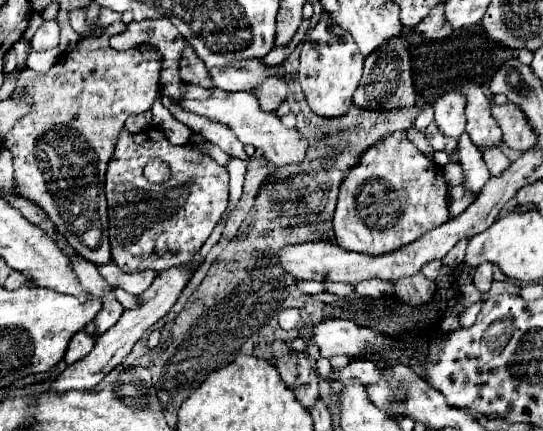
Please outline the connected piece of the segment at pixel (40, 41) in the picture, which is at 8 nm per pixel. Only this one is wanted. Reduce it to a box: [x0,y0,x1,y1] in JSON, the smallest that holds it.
[32,20,60,50]

